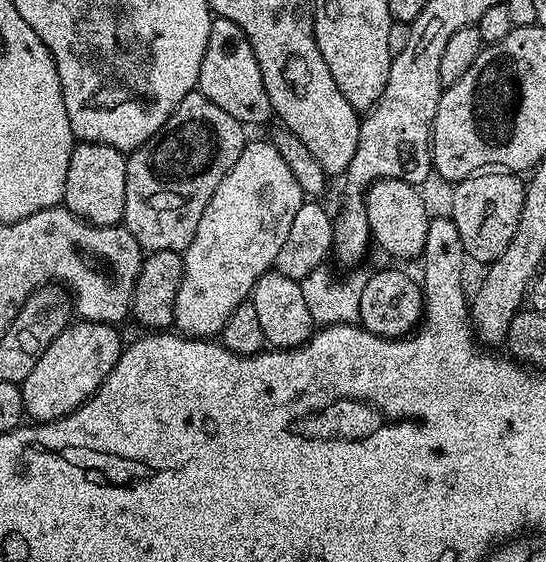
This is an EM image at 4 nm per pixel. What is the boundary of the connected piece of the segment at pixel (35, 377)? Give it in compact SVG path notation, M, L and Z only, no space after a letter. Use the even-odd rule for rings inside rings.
M82 319L70 323L69 327L63 329L59 338L55 338L55 342L51 342L51 346L43 350L39 362L35 362L35 370L31 370L31 374L27 374L27 378L19 386L23 394L26 417L33 422L58 420L70 416L79 405L91 399L121 357L123 343L121 344L121 336L117 331L112 324Z

